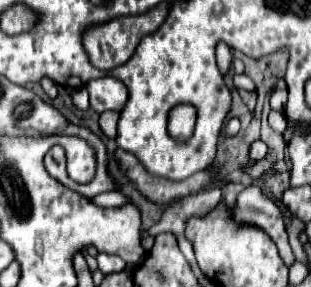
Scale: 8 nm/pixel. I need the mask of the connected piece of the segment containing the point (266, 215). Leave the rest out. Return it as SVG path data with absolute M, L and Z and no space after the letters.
M249 186L237 196L235 206L231 208L231 218L243 224L249 224L249 226L257 226L263 232L267 232L271 240L277 244L283 262L287 266L295 262L295 256L287 240L283 214L279 206L273 200L269 200L257 186Z

